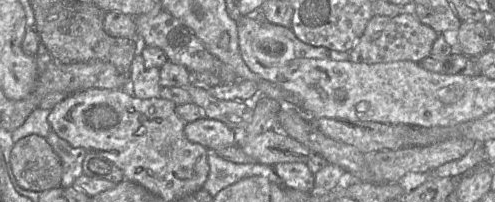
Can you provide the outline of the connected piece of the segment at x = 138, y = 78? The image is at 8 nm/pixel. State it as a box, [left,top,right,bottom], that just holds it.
[129,52,160,99]

